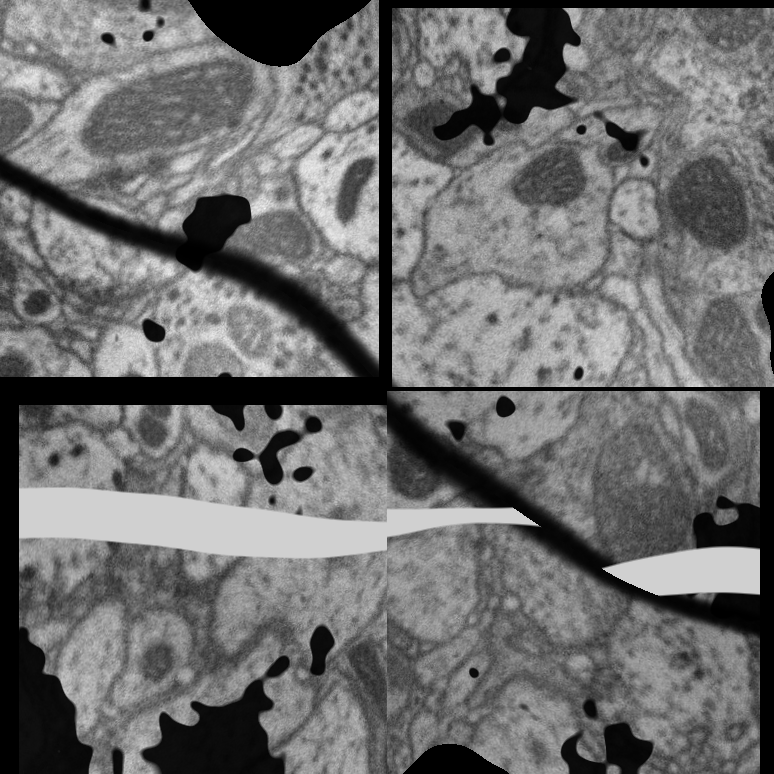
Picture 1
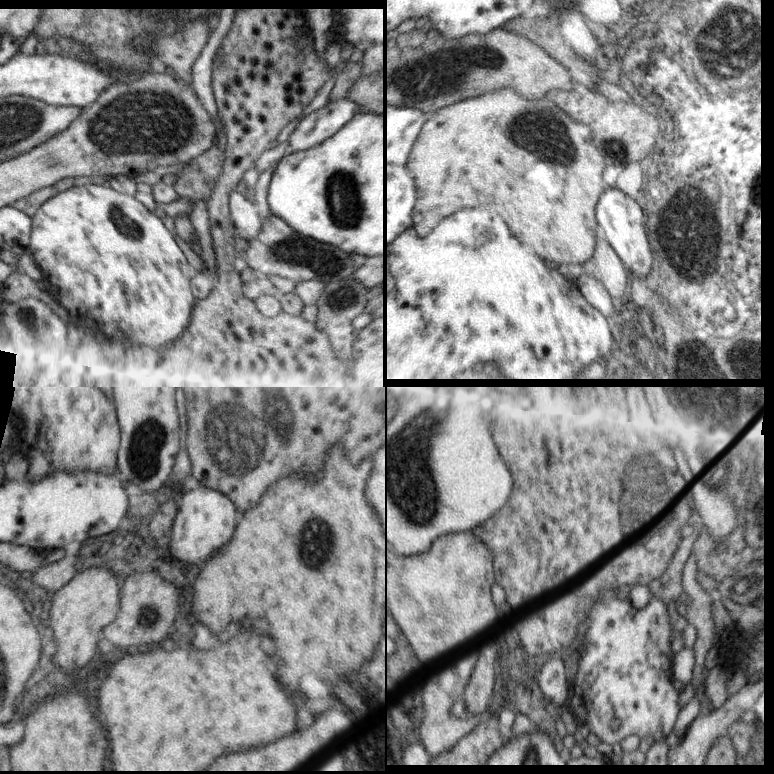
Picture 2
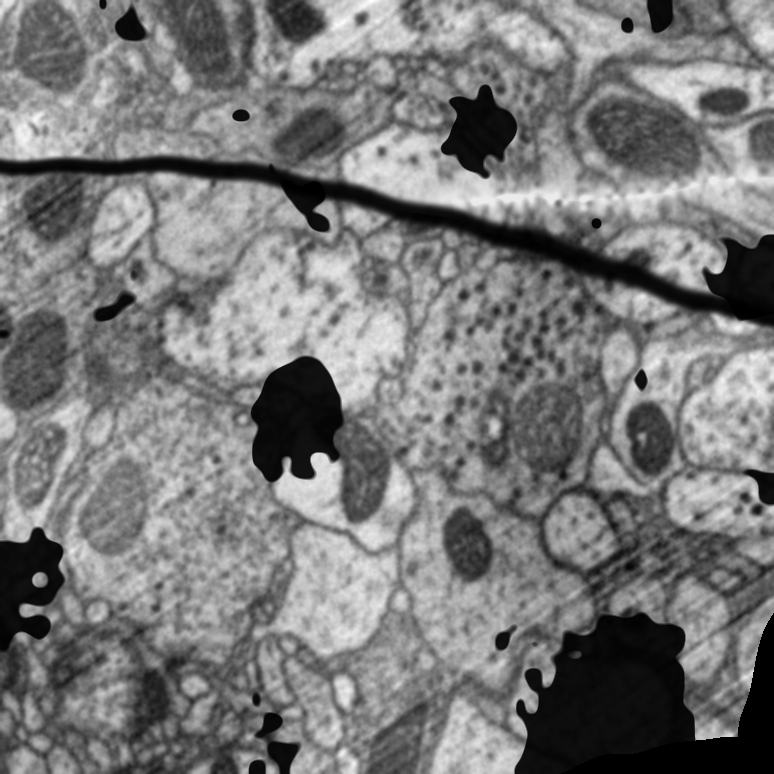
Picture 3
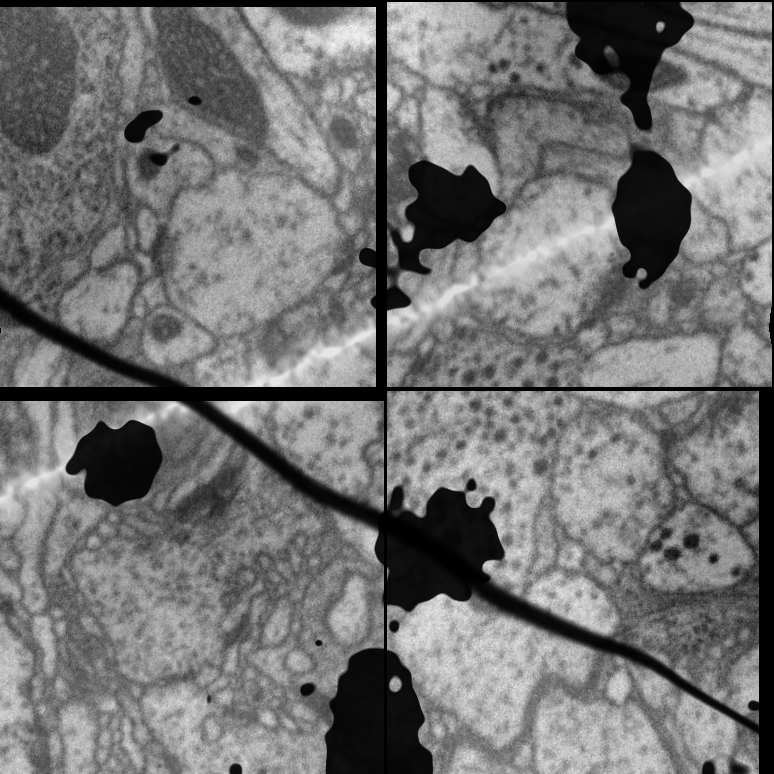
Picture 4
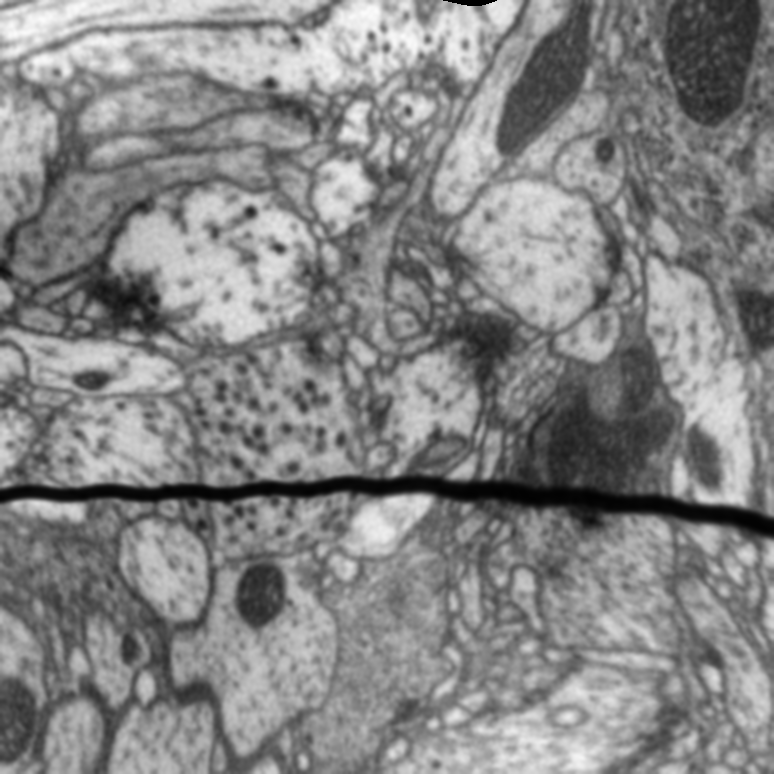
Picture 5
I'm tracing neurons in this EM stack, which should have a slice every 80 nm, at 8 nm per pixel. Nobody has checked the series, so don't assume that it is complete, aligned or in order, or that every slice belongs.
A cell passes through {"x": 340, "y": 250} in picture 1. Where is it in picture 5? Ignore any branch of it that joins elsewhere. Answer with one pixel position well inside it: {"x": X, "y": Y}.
{"x": 345, "y": 187}

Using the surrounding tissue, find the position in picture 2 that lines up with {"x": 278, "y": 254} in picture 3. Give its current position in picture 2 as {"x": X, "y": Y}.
{"x": 479, "y": 234}

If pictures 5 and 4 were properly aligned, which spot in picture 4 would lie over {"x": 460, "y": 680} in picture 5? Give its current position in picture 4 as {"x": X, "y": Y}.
{"x": 279, "y": 692}

